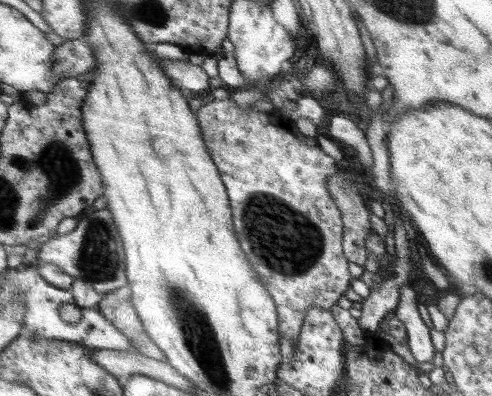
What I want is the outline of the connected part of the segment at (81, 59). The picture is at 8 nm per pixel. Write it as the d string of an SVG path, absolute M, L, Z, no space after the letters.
M82 38L68 40L56 47L53 57L53 77L60 80L76 78L82 73L92 71L95 61L93 48L86 40Z

